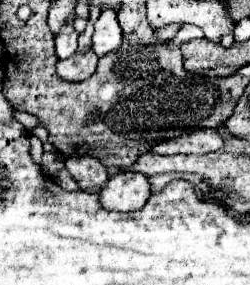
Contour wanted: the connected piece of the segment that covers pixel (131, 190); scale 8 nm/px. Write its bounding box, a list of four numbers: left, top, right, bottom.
[100,172,150,212]

